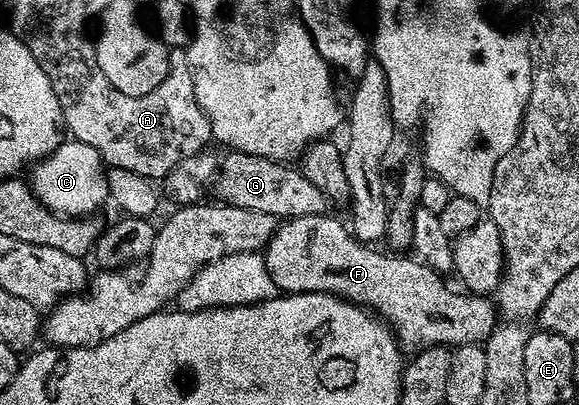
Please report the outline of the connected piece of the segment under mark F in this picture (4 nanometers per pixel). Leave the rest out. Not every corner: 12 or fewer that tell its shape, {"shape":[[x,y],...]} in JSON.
{"shape":[[333,214],[276,225],[276,291],[333,294],[411,352],[486,343],[490,297]]}

